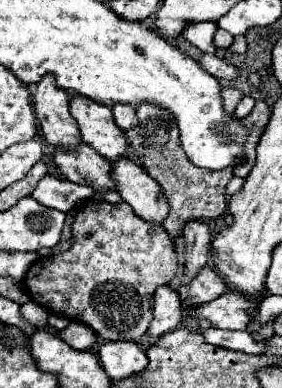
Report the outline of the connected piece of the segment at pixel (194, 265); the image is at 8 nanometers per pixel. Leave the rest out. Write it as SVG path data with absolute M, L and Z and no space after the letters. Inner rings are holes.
M192 220L184 226L184 260L186 260L184 264L186 276L182 278L184 282L188 282L200 268L206 266L210 240L212 240L212 234L206 222Z

